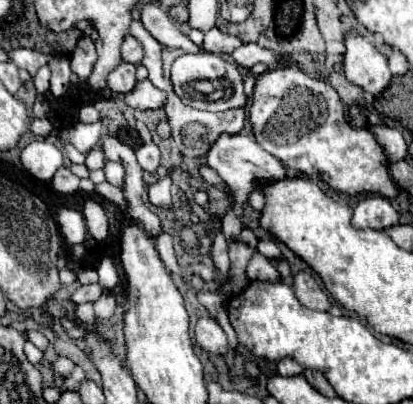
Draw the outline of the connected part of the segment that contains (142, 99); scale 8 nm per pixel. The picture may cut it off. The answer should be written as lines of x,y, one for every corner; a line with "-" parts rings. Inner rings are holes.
142,79
136,83
136,87
124,95
124,103
138,111
150,111
160,109
166,105
166,93
158,87
154,87
148,79

